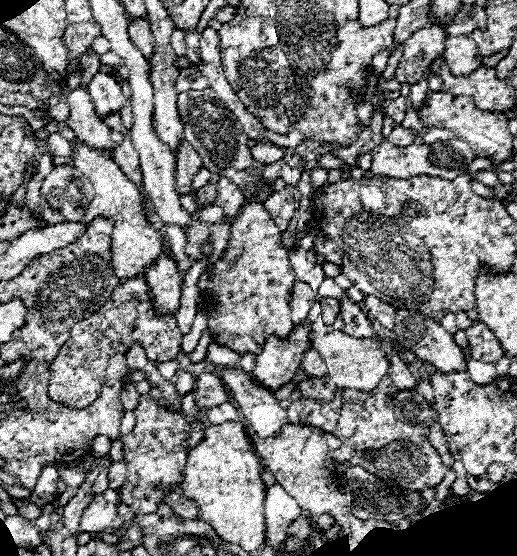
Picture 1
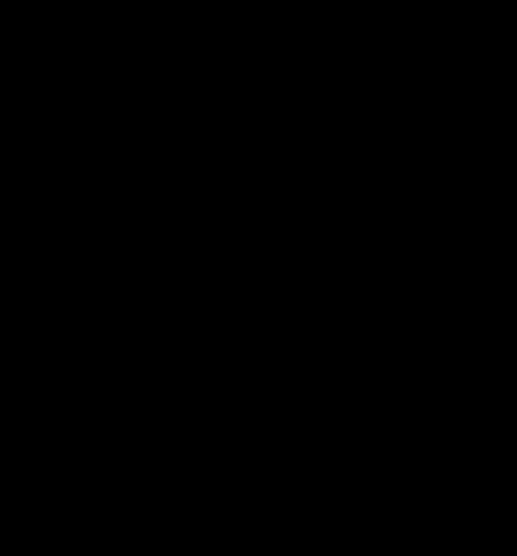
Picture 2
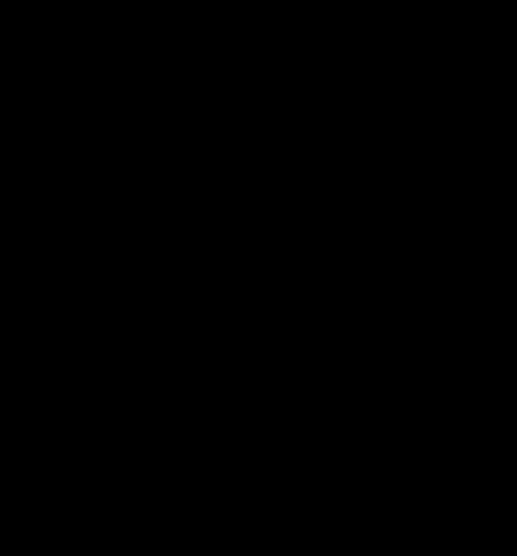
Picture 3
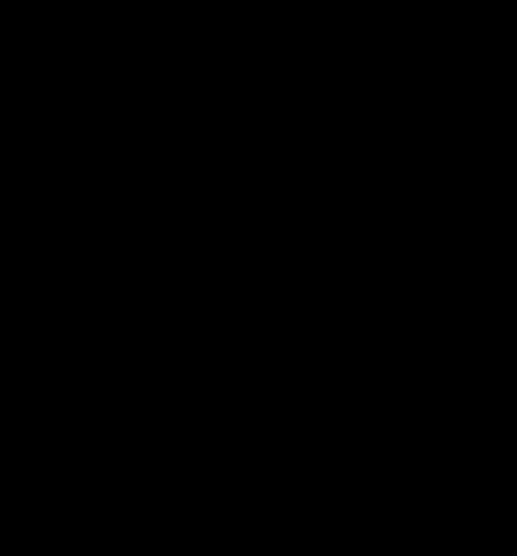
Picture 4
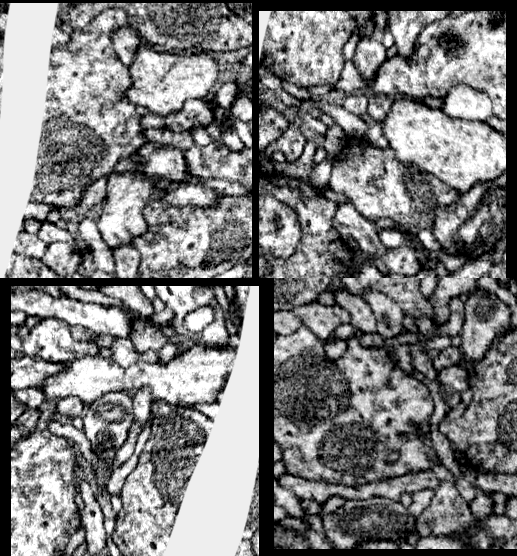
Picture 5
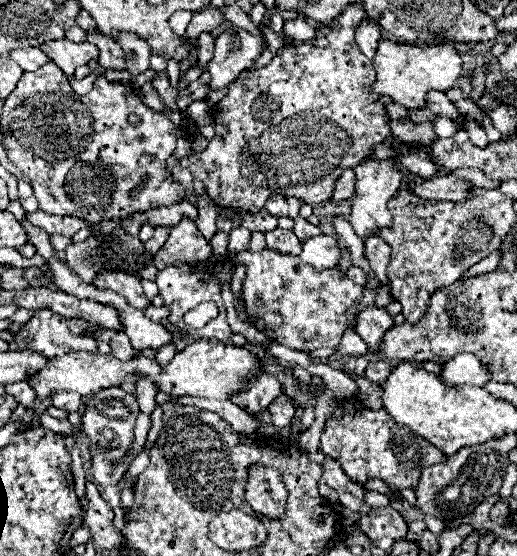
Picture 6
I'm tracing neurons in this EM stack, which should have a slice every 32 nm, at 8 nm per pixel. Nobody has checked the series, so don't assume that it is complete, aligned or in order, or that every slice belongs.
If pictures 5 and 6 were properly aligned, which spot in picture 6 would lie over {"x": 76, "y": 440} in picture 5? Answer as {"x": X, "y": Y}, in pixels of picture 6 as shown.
{"x": 74, "y": 435}

